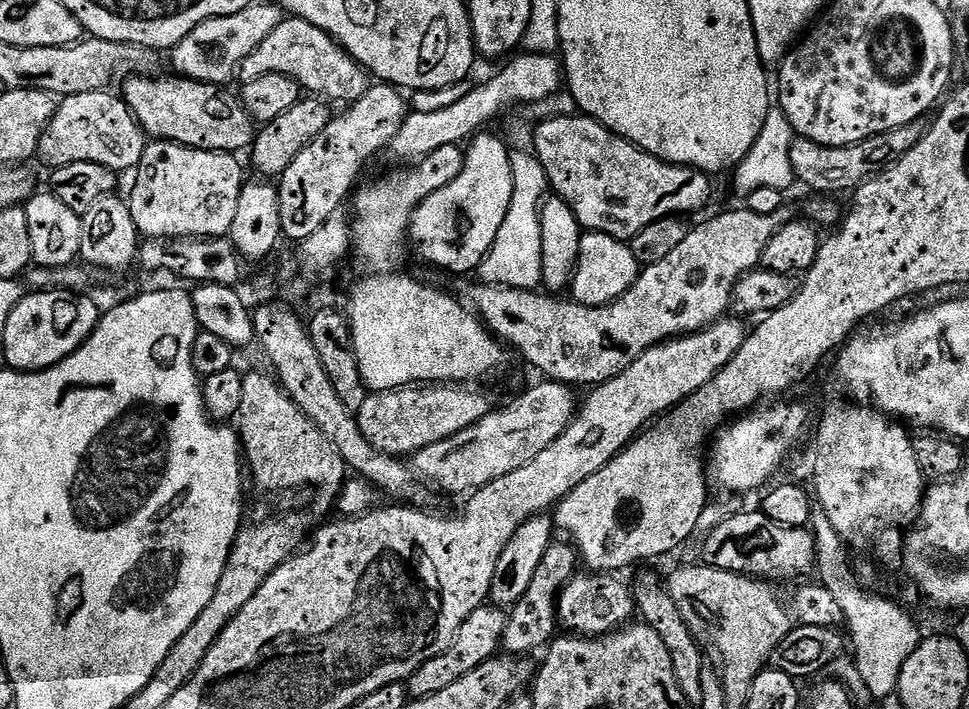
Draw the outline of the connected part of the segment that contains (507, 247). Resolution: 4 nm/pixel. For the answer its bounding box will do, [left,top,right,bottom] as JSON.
[478,151,550,290]

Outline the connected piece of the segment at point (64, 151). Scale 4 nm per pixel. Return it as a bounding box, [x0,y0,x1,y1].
[38,90,146,174]

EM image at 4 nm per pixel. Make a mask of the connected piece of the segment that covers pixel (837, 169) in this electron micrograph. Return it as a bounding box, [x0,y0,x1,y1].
[790,122,925,194]

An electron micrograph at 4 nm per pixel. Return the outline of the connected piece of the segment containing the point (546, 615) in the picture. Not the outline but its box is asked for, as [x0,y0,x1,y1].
[502,538,578,658]

